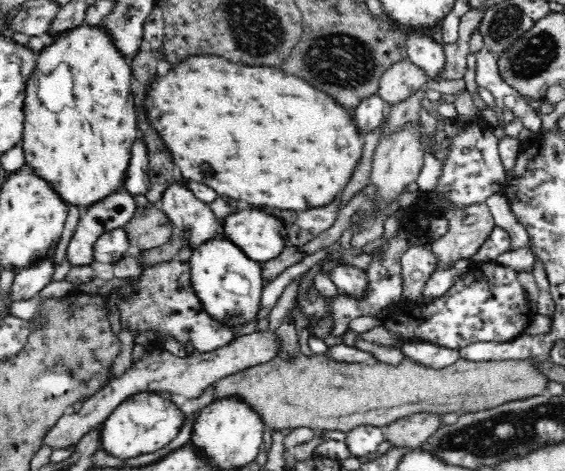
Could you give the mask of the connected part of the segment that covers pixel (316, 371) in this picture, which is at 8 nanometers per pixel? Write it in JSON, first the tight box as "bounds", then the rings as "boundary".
{"bounds":[212,353,547,434],"boundary":[[[299,353],[293,359],[275,357],[267,363],[242,369],[212,383],[214,399],[238,399],[253,410],[267,431],[276,434],[281,429],[309,427],[318,431],[349,432],[359,426],[387,426],[398,419],[419,412],[474,412],[497,407],[502,403],[522,400],[544,393],[547,379],[534,366],[535,359],[469,361],[461,357],[448,366],[435,369],[411,358],[404,358],[397,365],[375,361],[374,363],[339,362],[335,358],[313,353],[310,357]]]}

